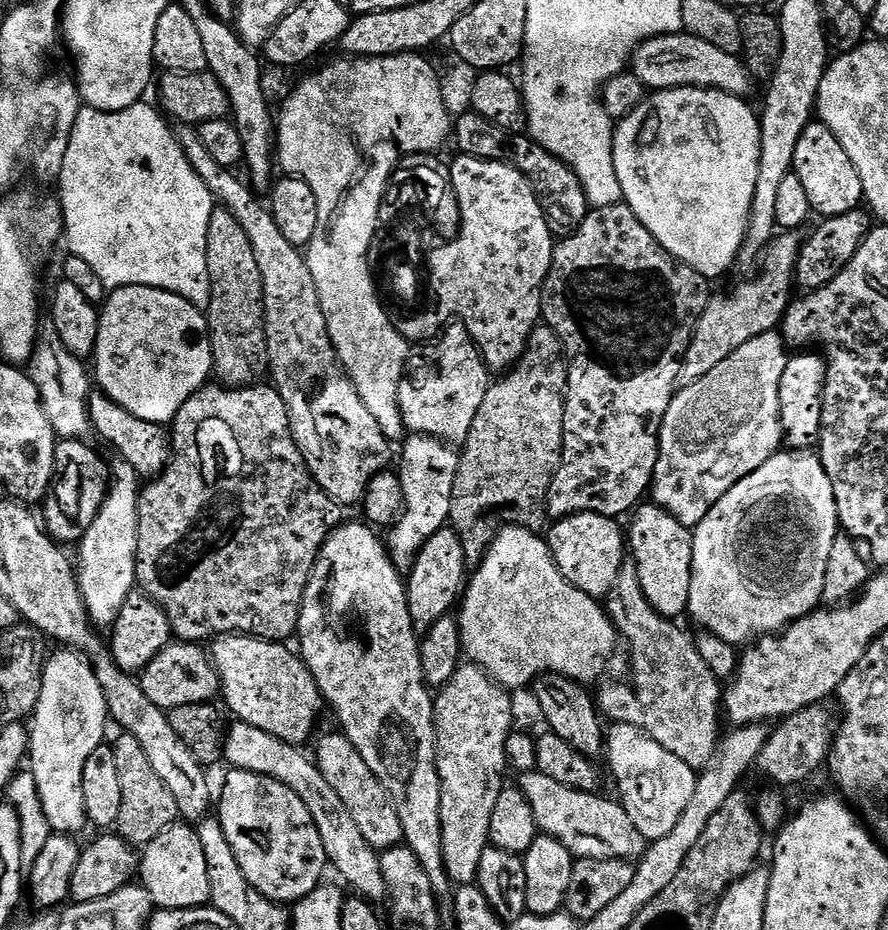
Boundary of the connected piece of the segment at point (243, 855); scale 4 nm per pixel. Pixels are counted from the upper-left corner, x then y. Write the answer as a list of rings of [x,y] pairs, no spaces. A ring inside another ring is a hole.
[[[235,770],[228,773],[220,792],[218,819],[246,878],[267,900],[285,906],[310,895],[321,886],[320,875],[330,861],[306,804],[274,777]]]

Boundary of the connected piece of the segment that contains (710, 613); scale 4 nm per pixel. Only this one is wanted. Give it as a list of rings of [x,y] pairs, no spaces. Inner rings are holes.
[[[812,450],[774,453],[754,470],[754,474],[735,484],[712,507],[710,514],[695,525],[687,615],[693,616],[704,627],[705,633],[737,646],[779,633],[821,607],[826,586],[826,562],[830,562],[830,550],[834,550],[839,528],[834,486],[819,455]]]

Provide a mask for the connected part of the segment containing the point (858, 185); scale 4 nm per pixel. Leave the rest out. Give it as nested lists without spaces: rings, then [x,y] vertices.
[[[813,122],[806,126],[806,130],[802,130],[802,138],[798,138],[798,146],[794,150],[792,166],[794,175],[806,188],[813,213],[821,212],[819,215],[827,218],[861,207],[864,200],[862,178],[858,178],[858,170],[854,162],[850,162],[850,154],[846,154],[842,142],[834,138],[826,125]]]

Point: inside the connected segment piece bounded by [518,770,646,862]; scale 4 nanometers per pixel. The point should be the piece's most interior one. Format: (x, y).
(592, 827)

